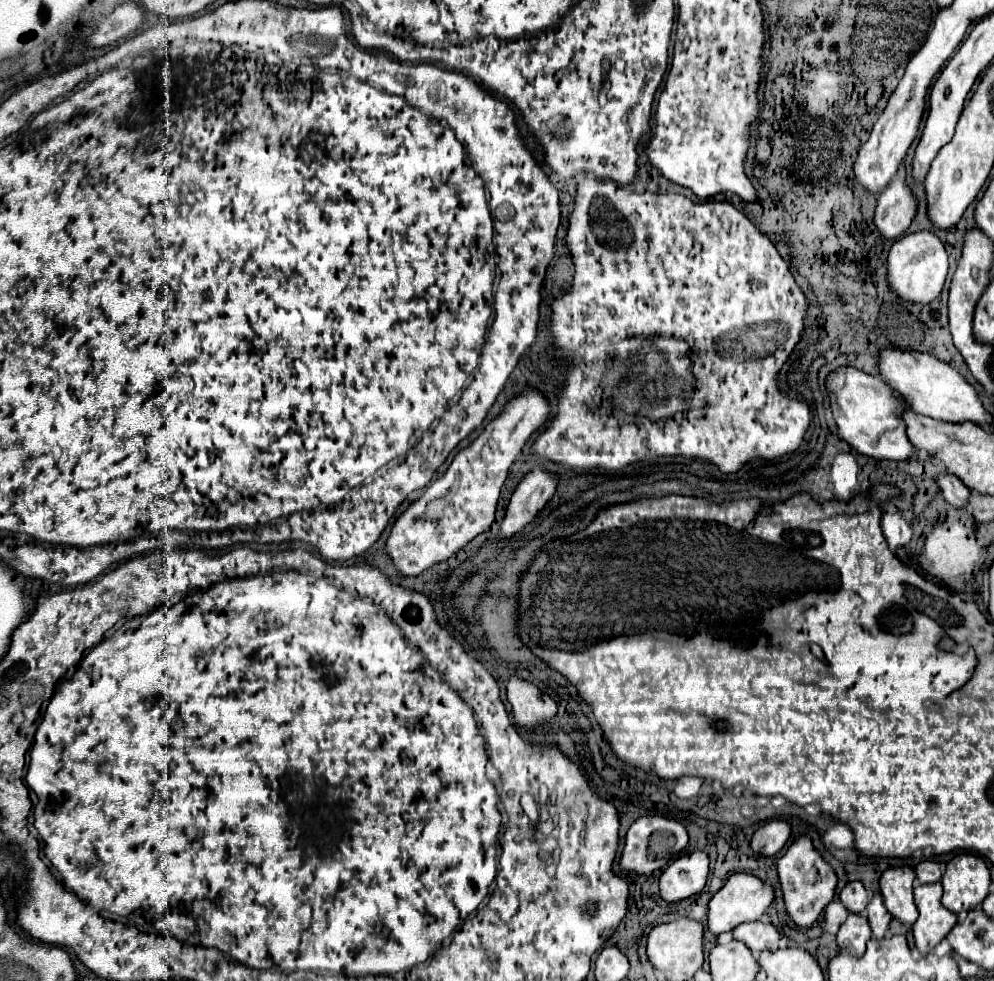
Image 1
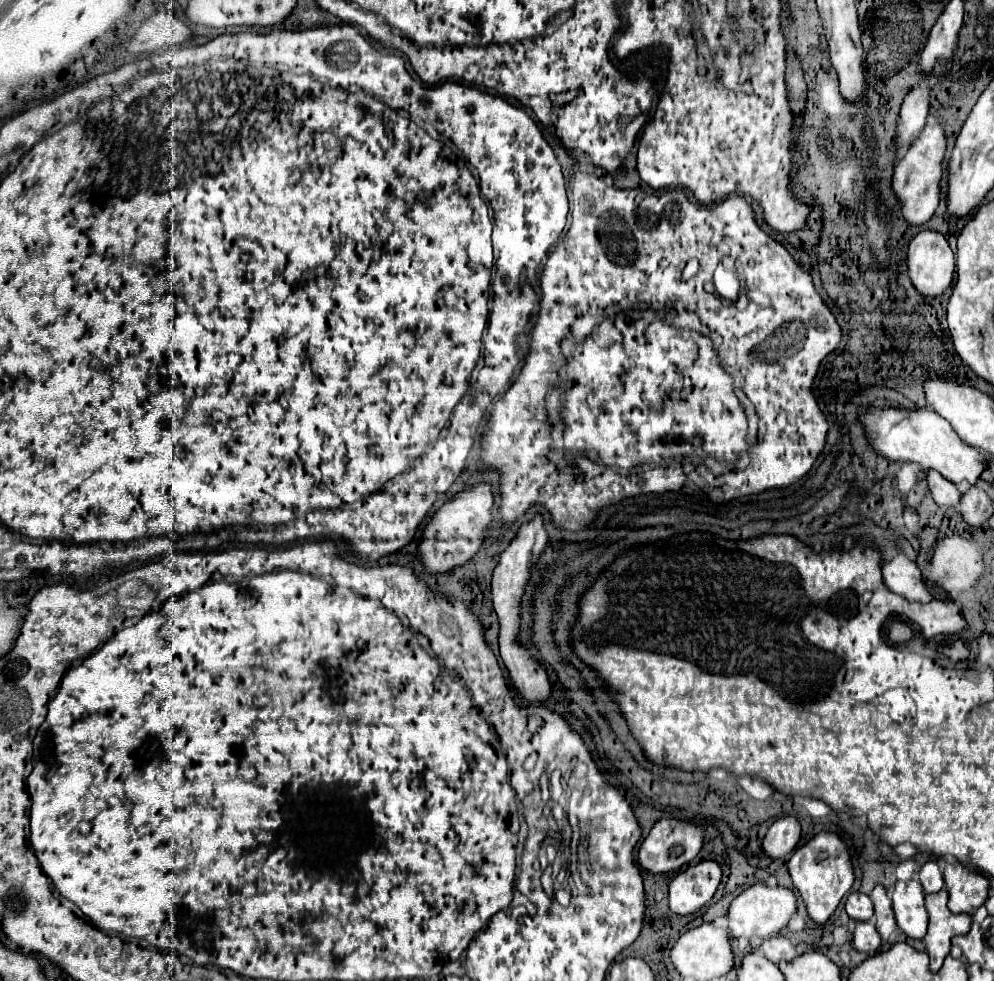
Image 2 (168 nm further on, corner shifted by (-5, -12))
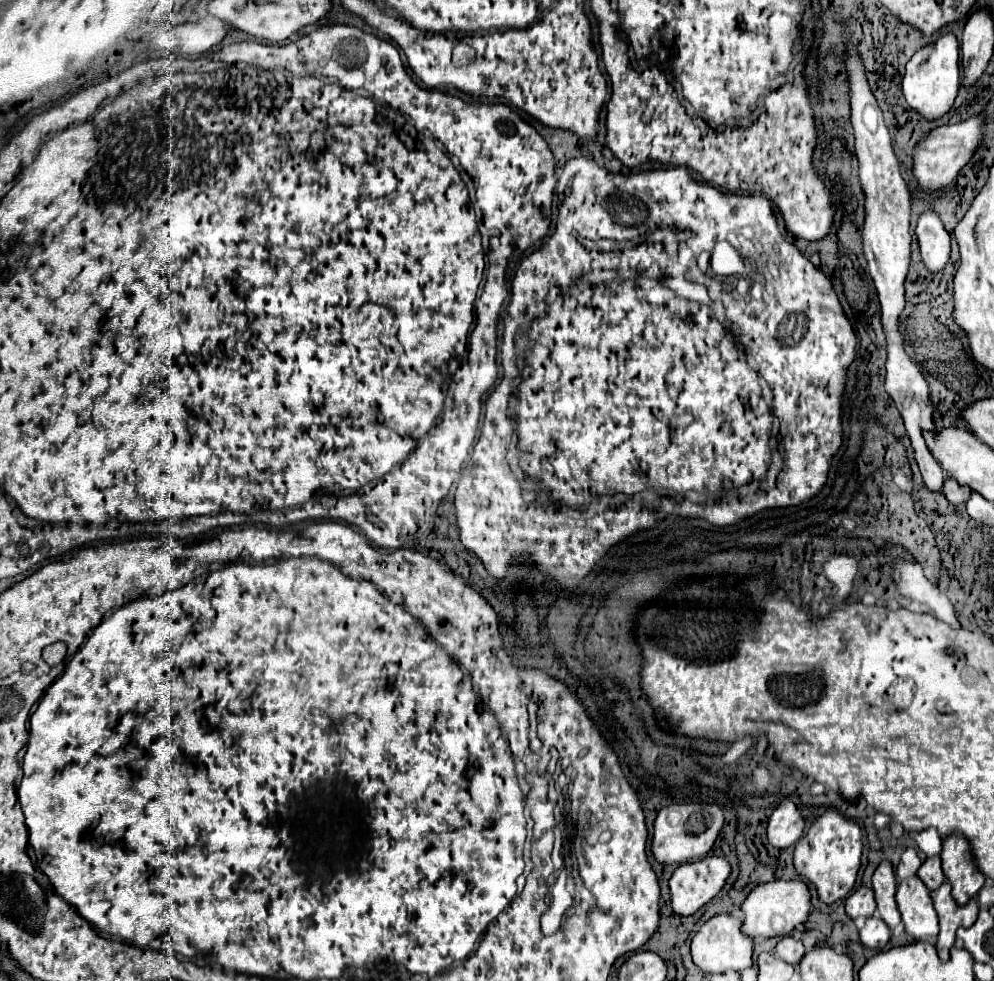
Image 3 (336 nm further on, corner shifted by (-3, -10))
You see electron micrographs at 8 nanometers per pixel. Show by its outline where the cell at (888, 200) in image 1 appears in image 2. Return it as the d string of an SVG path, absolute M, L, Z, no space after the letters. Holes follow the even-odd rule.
M928 124L920 138L912 144L912 148L906 150L906 154L898 160L894 168L892 178L892 190L900 202L902 218L910 226L922 226L926 224L934 210L938 208L938 196L940 196L940 180L942 180L942 156L946 150L944 130L940 124Z

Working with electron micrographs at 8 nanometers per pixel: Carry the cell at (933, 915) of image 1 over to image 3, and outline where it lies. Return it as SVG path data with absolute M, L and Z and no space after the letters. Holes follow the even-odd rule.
M944 882L938 890L934 890L932 898L940 918L940 934L936 940L936 948L938 948L940 960L946 962L950 958L950 948L954 946L954 940L956 940L956 930L960 926L970 928L974 924L974 918L978 918L978 902L976 898L972 898L962 906L956 904L956 900L952 898L950 882Z

